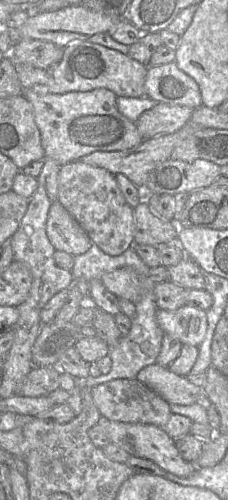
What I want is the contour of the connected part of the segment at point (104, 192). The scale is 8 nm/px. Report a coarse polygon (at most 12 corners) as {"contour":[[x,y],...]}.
{"contour":[[62,165],[58,201],[104,253],[135,244],[115,175]]}

